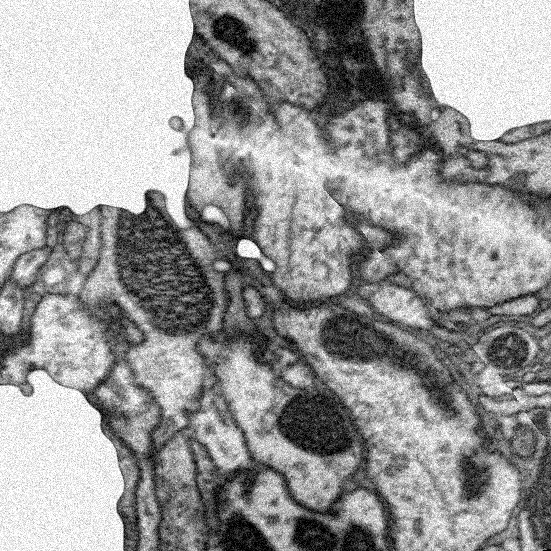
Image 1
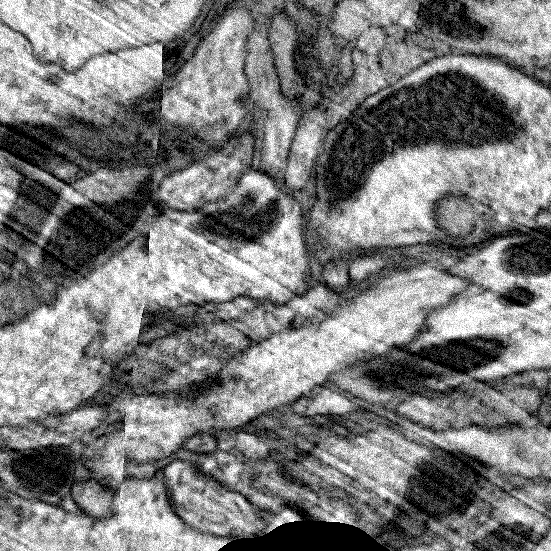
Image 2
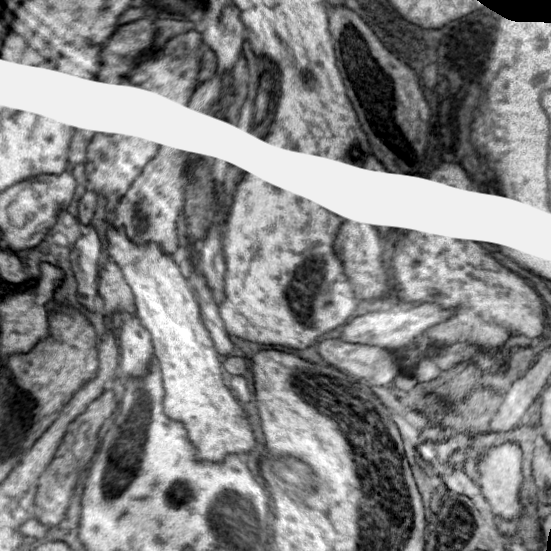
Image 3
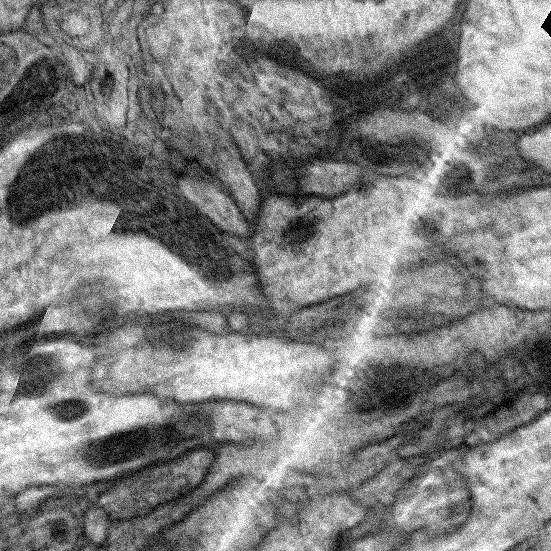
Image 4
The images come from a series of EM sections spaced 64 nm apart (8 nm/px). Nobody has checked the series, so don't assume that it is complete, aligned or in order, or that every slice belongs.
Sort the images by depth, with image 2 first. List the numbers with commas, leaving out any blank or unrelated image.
2, 3, 4, 1

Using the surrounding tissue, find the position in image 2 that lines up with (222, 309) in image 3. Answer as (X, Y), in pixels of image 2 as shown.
(280, 301)

